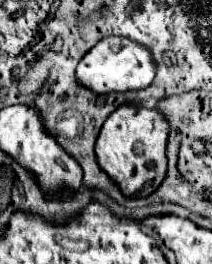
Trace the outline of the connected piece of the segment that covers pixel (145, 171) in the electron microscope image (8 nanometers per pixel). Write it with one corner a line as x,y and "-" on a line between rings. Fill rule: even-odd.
122,104
106,118
106,122
104,122
102,130
100,130
100,136
96,140
96,156
98,156
98,162
100,162
102,170
108,172
118,182
120,190
126,196
146,198
160,186
160,182
166,176
166,138
168,138
168,122
166,122
166,118
164,118
164,114
160,110
146,108
146,106
136,106
136,104
-
138,140
144,146
144,150
140,154
134,152
134,144

